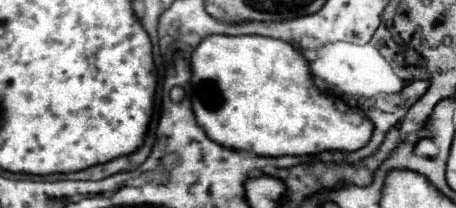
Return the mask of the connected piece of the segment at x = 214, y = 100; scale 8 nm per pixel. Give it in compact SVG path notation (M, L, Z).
M210 35L210 37L206 37L192 53L192 107L196 109L194 113L196 113L200 127L206 131L206 135L210 139L214 139L216 143L220 143L224 147L250 151L250 153L256 153L262 157L282 157L282 155L302 157L302 155L318 155L322 151L352 153L352 151L358 151L360 147L364 147L368 143L368 139L372 137L372 121L368 119L368 115L364 111L360 111L358 107L348 107L340 97L322 93L312 81L312 73L308 71L308 59L298 49L294 49L290 43L272 39L272 37L260 37L260 35L238 35L238 37Z

